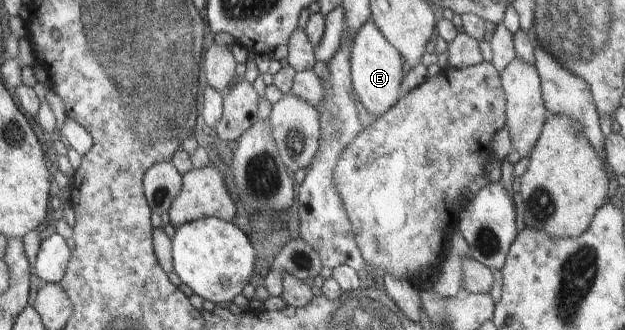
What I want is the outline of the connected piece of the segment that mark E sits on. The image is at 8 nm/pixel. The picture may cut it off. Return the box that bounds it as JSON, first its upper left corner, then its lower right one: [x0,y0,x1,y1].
[350,19,404,117]

